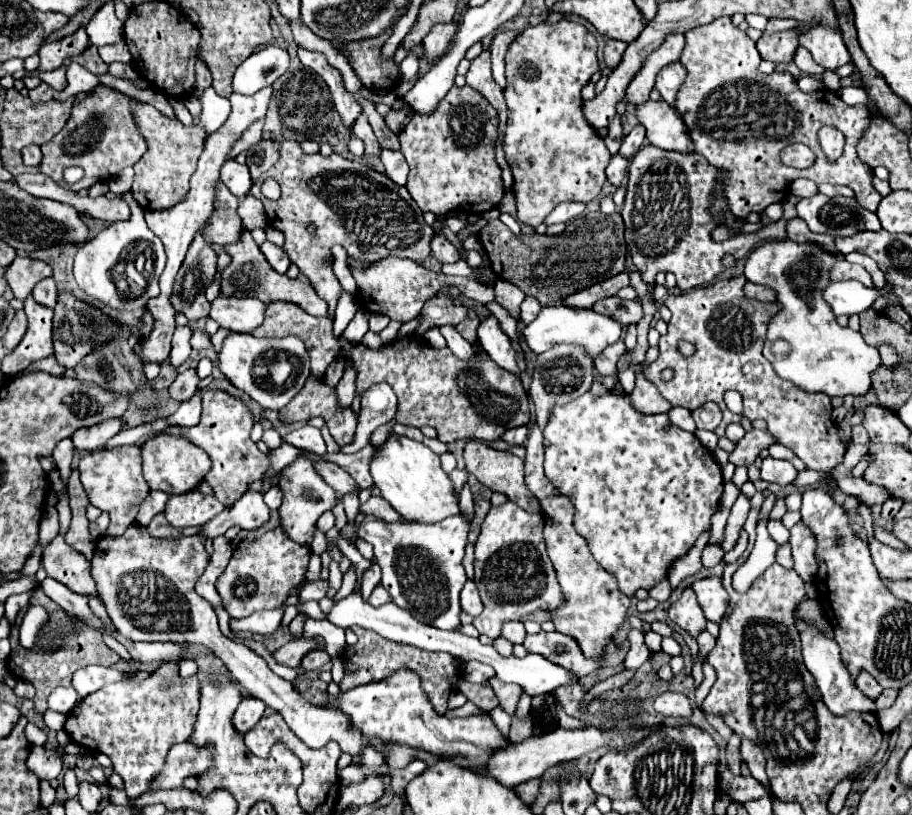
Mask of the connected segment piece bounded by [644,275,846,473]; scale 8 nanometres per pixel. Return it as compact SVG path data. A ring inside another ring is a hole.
M736 275L678 297L668 295L664 301L664 305L672 311L668 333L660 337L660 355L644 369L644 375L658 387L672 407L686 407L694 411L708 401L716 403L722 411L722 423L716 429L718 437L724 435L724 429L730 423L740 421L740 415L728 411L724 403L724 393L736 389L742 395L744 415L750 421L766 421L768 431L774 433L782 445L792 449L808 465L808 469L828 473L842 463L846 453L846 447L838 437L836 423L830 421L830 397L824 393L808 393L776 375L772 363L762 355L762 343L766 339L770 319L782 309L782 305L746 299L744 285L746 277ZM680 339L694 343L696 353L692 357L682 357L678 353L676 345ZM664 369L674 371L670 381L662 379Z

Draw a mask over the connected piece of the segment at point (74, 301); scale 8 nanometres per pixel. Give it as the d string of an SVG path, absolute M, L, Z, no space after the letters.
M60 293L58 295L58 303L54 307L54 355L56 355L60 365L76 367L94 349L98 349L102 345L108 345L110 341L116 341L122 335L122 331L128 331L128 335L138 333L140 339L146 339L152 329L154 329L154 317L150 315L150 311L146 311L138 319L136 325L126 329L118 321L110 319L108 315L104 315L98 307L94 307L90 303L86 305L86 301L74 297L72 293Z

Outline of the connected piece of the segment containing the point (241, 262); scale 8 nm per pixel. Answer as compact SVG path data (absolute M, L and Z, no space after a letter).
M242 229L240 239L236 243L224 245L224 249L232 257L232 263L222 271L222 295L256 297L256 299L260 299L264 303L270 303L270 301L294 301L296 305L302 305L302 309L308 309L310 315L328 317L328 303L314 293L314 287L310 283L300 281L300 279L290 279L288 275L280 275L280 273L274 273L274 269L270 269L270 263L264 261L262 251L254 243L248 229Z

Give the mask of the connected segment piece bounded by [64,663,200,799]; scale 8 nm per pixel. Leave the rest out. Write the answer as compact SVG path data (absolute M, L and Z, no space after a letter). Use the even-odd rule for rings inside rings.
M166 663L152 677L140 683L110 683L84 697L68 715L64 731L84 749L104 753L112 759L114 771L124 779L124 791L130 799L140 797L150 787L150 777L162 769L172 745L182 743L194 731L198 715L200 687L198 677L182 681L176 663ZM160 683L168 683L166 689Z

